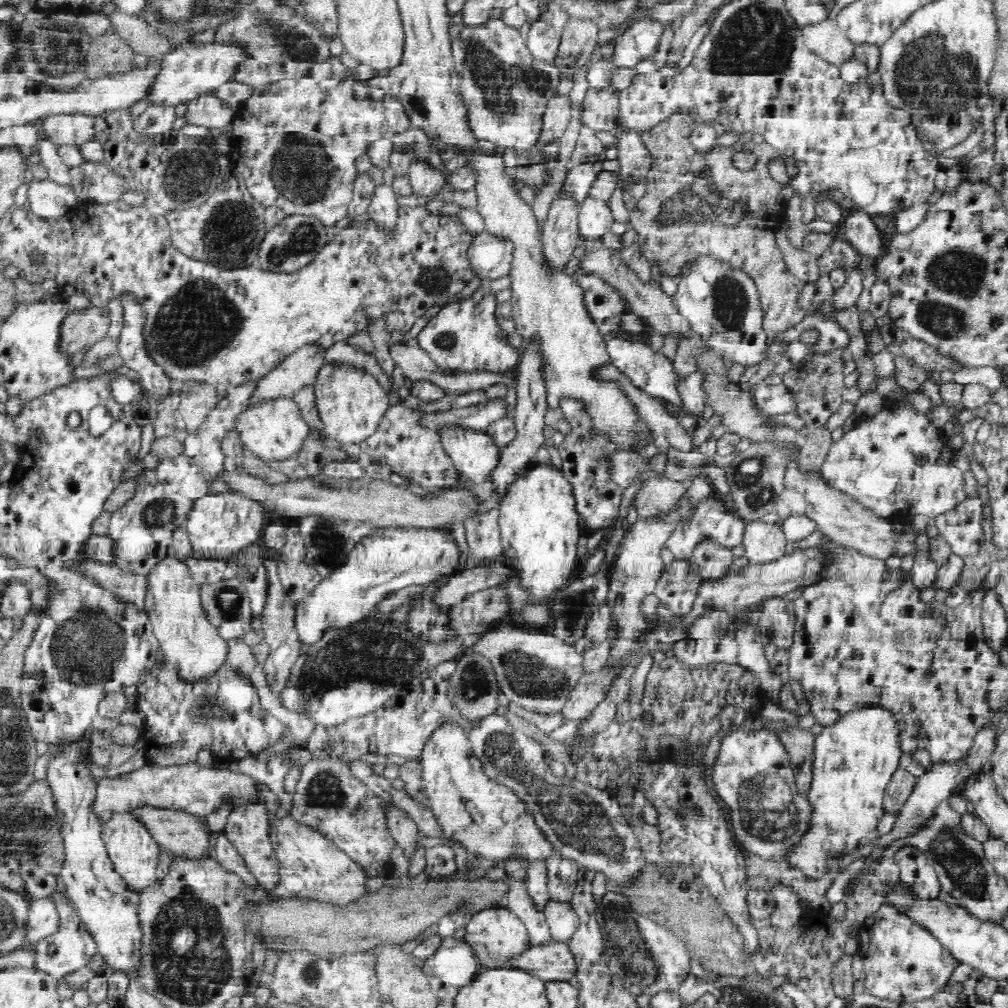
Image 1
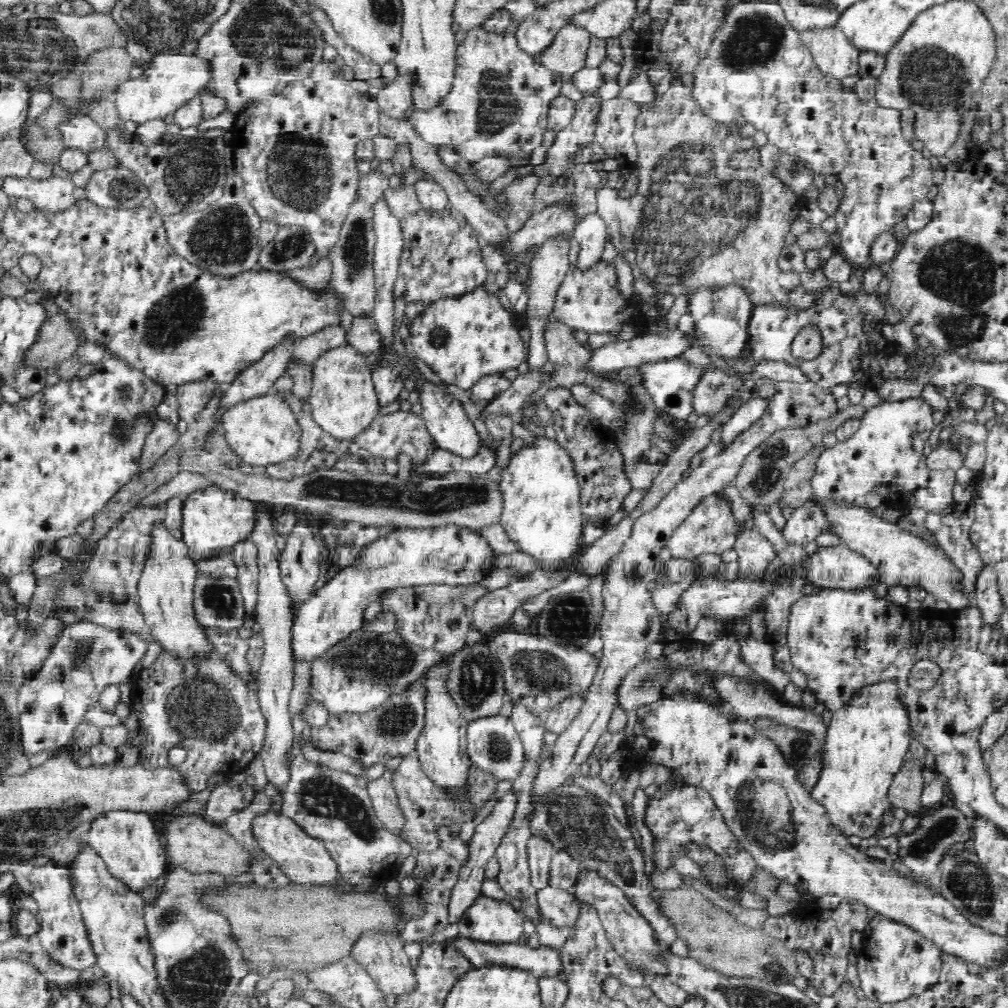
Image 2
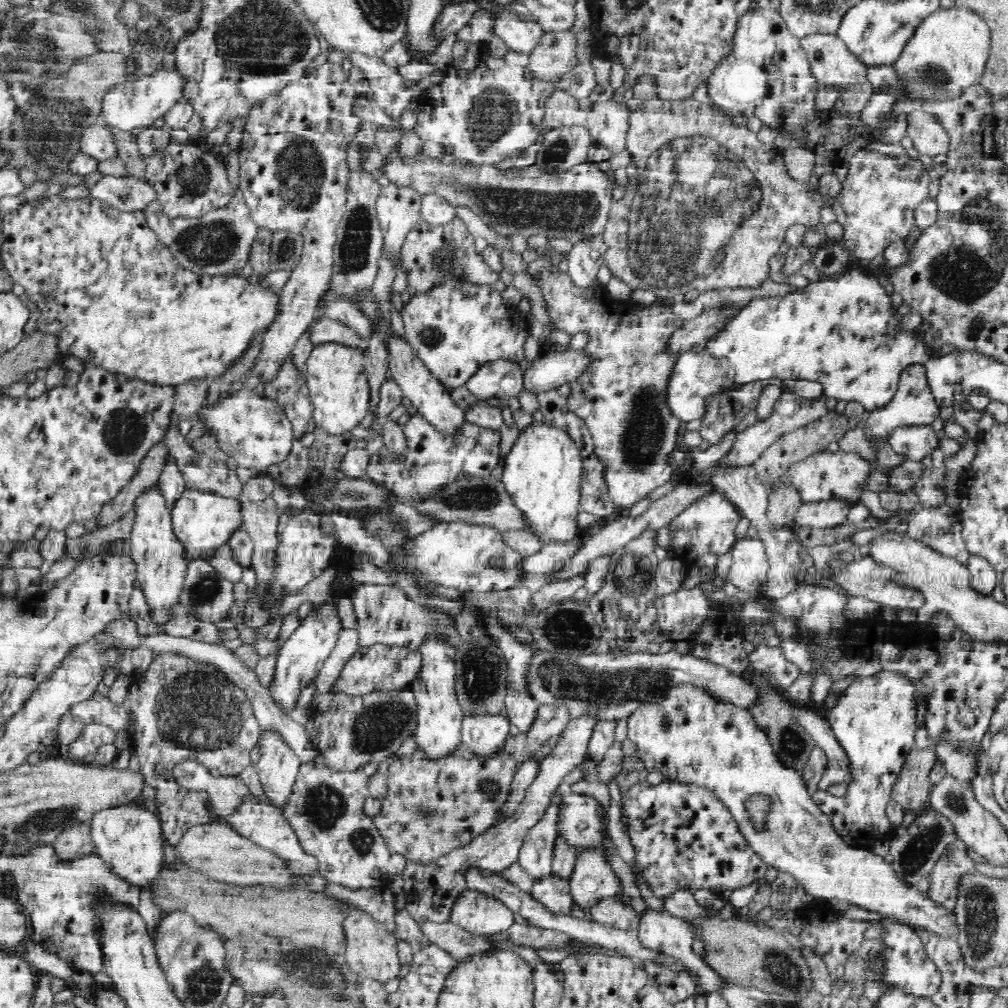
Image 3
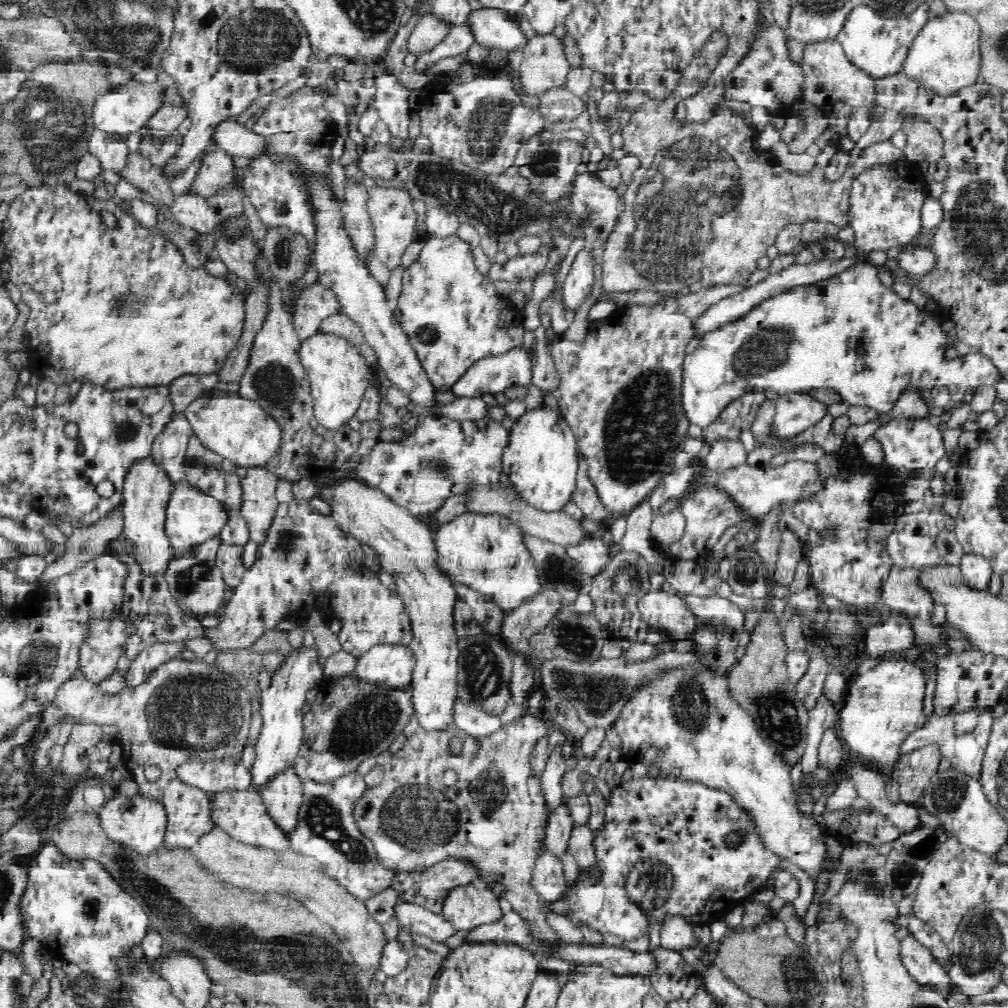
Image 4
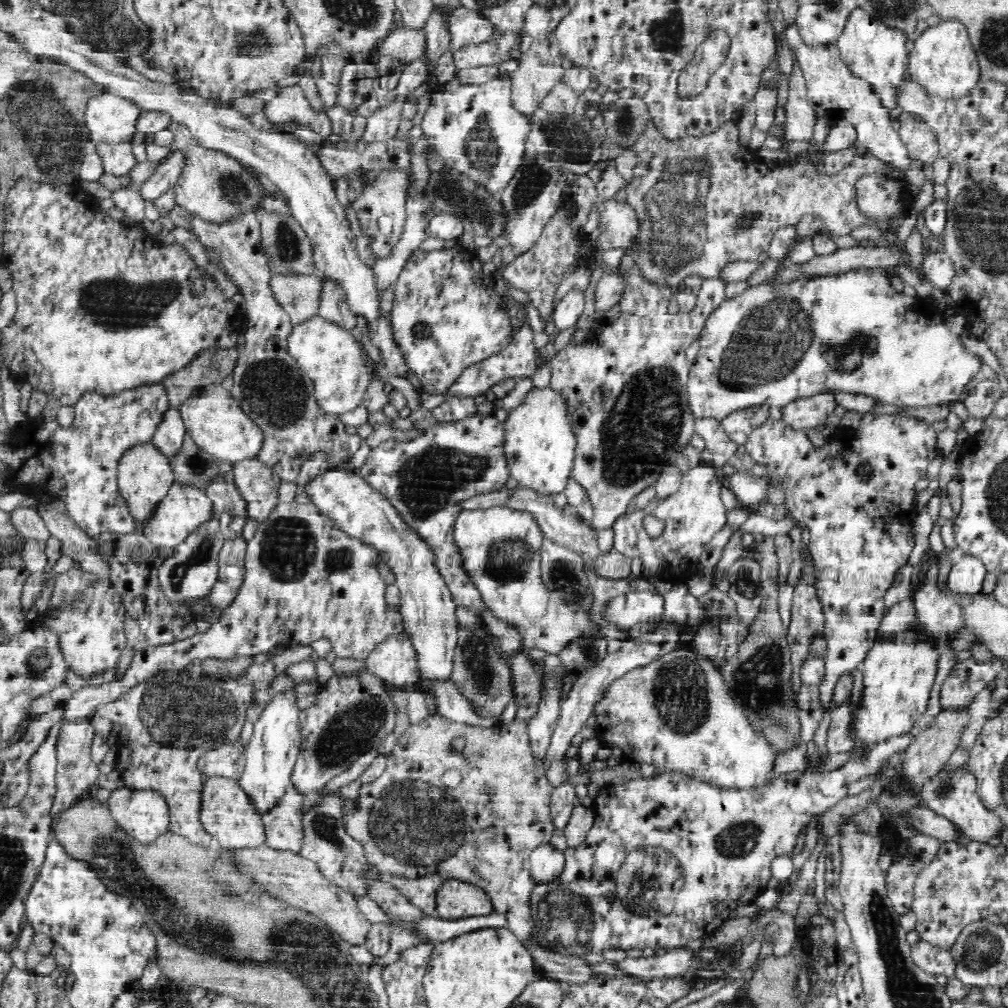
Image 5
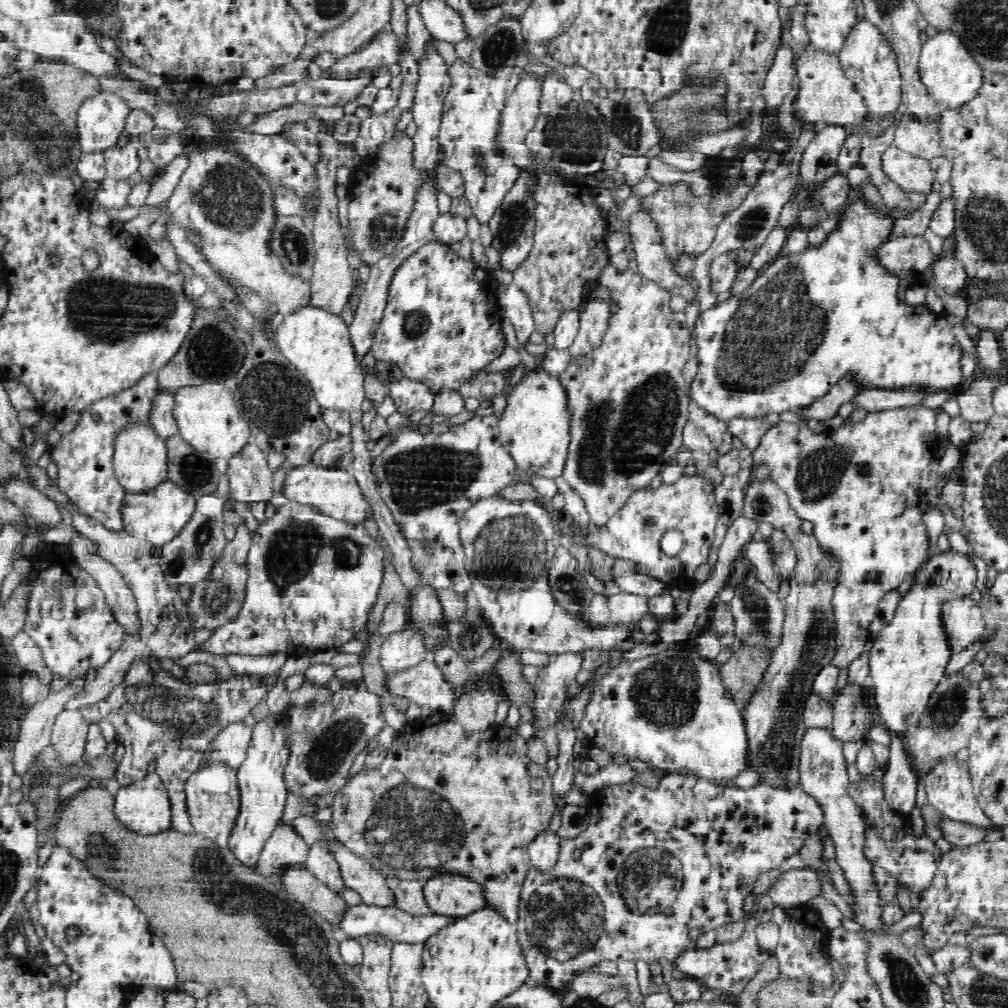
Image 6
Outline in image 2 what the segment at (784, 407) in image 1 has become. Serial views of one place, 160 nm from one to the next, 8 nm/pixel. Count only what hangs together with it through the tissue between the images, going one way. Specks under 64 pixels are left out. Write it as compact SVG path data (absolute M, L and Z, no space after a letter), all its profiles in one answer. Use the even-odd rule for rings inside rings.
M757 393L746 399L734 413L734 416L724 424L721 432L722 445L724 447L730 446L738 434L750 428L754 422L758 422L764 416L769 404L768 399L762 398Z

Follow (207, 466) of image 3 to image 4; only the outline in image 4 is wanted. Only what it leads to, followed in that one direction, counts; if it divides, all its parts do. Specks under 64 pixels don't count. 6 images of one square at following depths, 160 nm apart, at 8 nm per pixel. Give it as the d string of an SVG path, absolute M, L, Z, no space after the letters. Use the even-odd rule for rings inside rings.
M185 470L185 480L190 486L199 488L207 495L224 503L231 513L237 512L242 502L242 483L235 471L197 471Z

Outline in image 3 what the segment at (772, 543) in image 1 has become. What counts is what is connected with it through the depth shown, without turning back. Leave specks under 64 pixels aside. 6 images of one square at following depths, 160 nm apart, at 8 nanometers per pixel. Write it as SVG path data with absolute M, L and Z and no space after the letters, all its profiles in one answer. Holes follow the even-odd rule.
M760 537L738 539L730 550L733 562L726 580L742 592L756 593L767 581L769 569L765 544Z

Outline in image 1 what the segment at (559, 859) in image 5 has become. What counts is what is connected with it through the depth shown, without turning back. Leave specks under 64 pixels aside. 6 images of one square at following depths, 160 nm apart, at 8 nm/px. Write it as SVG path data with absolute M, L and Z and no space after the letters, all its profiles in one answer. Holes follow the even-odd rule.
M548 900L543 914L546 916L554 941L568 943L568 940L575 936L581 924L577 912L568 902Z

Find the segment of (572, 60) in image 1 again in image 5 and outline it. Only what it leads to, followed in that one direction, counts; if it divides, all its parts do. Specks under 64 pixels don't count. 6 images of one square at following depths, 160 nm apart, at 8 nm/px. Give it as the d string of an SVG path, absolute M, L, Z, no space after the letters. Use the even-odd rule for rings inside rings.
M546 37L534 39L531 42L528 50L521 54L517 69L509 73L511 77L510 98L512 98L512 106L515 110L526 114L532 120L532 114L541 108L542 99L550 92L550 89L563 82L562 78L566 69L562 66L562 59L563 56L556 52L553 39Z

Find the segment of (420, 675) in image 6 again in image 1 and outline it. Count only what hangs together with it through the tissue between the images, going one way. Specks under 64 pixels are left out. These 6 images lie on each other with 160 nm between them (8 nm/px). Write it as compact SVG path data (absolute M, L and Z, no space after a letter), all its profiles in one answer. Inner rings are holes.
M503 712L489 714L468 735L472 742L473 753L482 761L488 777L498 784L512 788L517 796L529 804L535 814L536 823L547 834L546 837L555 846L558 854L574 860L581 868L603 872L606 878L620 883L632 881L631 876L637 875L641 868L644 868L646 859L642 855L637 836L633 828L628 825L623 808L613 795L581 782L578 777L572 779L572 776L552 771L548 760L544 759L544 748L540 746L540 742L536 742L532 737L518 730Z

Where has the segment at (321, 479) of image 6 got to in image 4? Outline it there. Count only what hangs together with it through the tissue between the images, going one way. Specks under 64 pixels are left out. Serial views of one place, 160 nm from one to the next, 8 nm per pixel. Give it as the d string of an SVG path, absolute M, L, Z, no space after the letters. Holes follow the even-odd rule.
M346 478L333 481L319 489L319 498L332 507L332 517L345 533L350 533L361 543L368 544L379 554L381 567L392 574L397 584L397 593L404 601L406 612L412 621L412 642L409 649L415 657L412 680L408 688L419 728L426 732L446 732L454 722L457 698L457 660L459 648L453 619L454 601L458 598L454 585L437 568L437 554L433 548L431 530L404 507L392 502L382 491L369 488L359 479Z

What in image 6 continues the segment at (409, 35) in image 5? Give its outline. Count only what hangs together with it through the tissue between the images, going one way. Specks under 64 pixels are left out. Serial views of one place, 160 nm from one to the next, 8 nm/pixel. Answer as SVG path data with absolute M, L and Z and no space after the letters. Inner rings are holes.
M382 30L360 52L338 57L336 64L328 70L328 77L354 77L362 69L392 66L398 64L404 54L412 55L408 36Z

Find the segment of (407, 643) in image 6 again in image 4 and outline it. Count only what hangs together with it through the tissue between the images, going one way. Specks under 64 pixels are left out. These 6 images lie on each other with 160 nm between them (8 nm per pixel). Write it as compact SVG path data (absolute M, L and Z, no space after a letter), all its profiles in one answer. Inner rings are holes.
M379 644L357 658L352 673L369 685L408 689L414 666L415 657L409 647Z

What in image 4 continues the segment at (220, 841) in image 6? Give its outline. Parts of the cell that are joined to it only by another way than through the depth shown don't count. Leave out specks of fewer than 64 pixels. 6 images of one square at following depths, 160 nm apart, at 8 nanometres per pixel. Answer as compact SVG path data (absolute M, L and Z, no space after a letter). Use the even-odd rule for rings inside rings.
M256 790L219 793L212 797L212 804L212 819L215 827L222 828L239 842L278 853L291 849L291 834L267 812L267 806Z

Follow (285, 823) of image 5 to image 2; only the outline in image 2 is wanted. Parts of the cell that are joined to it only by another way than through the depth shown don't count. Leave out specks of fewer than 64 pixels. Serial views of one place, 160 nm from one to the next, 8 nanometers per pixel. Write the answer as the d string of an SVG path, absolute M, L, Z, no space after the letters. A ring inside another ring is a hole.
M267 509L258 511L256 514L256 526L249 537L258 547L257 561L259 568L259 596L256 604L256 619L263 636L263 659L257 672L258 700L260 708L266 721L266 738L264 748L259 753L263 760L264 770L270 784L287 784L289 778L289 767L285 760L285 754L291 749L293 741L292 717L288 712L290 692L294 688L292 678L294 676L294 647L292 647L292 627L294 612L292 612L292 600L285 588L281 577L278 562L278 548L276 547L276 536L273 527L274 516Z

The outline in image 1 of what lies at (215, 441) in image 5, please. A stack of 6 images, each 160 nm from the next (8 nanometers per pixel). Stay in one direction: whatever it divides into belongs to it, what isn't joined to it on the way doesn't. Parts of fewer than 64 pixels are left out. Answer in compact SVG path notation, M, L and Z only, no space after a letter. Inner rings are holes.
M280 397L248 407L239 416L235 428L246 452L267 463L274 460L284 461L296 455L311 436L310 427L293 397Z

